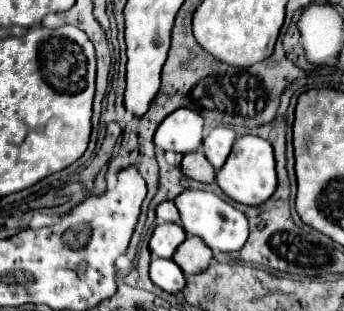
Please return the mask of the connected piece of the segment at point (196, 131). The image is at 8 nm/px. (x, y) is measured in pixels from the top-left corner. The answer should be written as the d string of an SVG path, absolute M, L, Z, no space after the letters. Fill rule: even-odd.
M182 107L162 121L154 135L154 143L164 151L176 151L186 155L202 147L202 127L204 119L196 111Z

